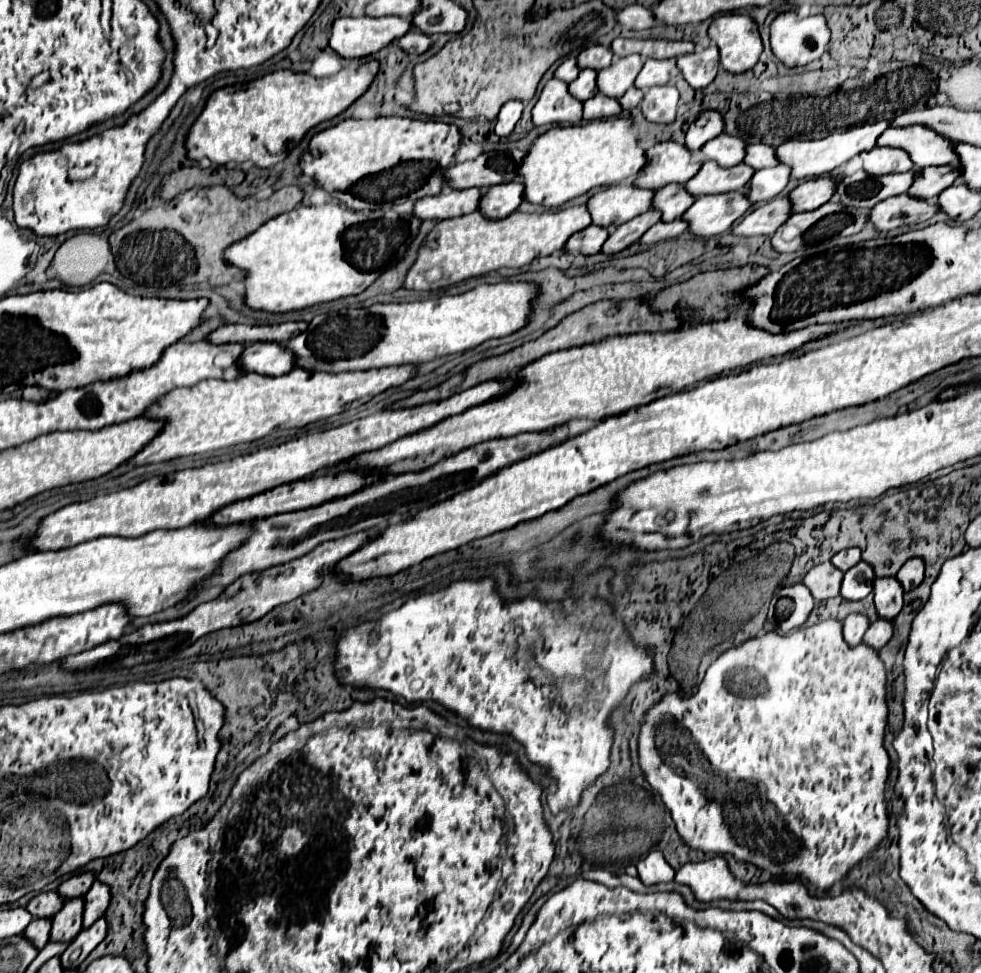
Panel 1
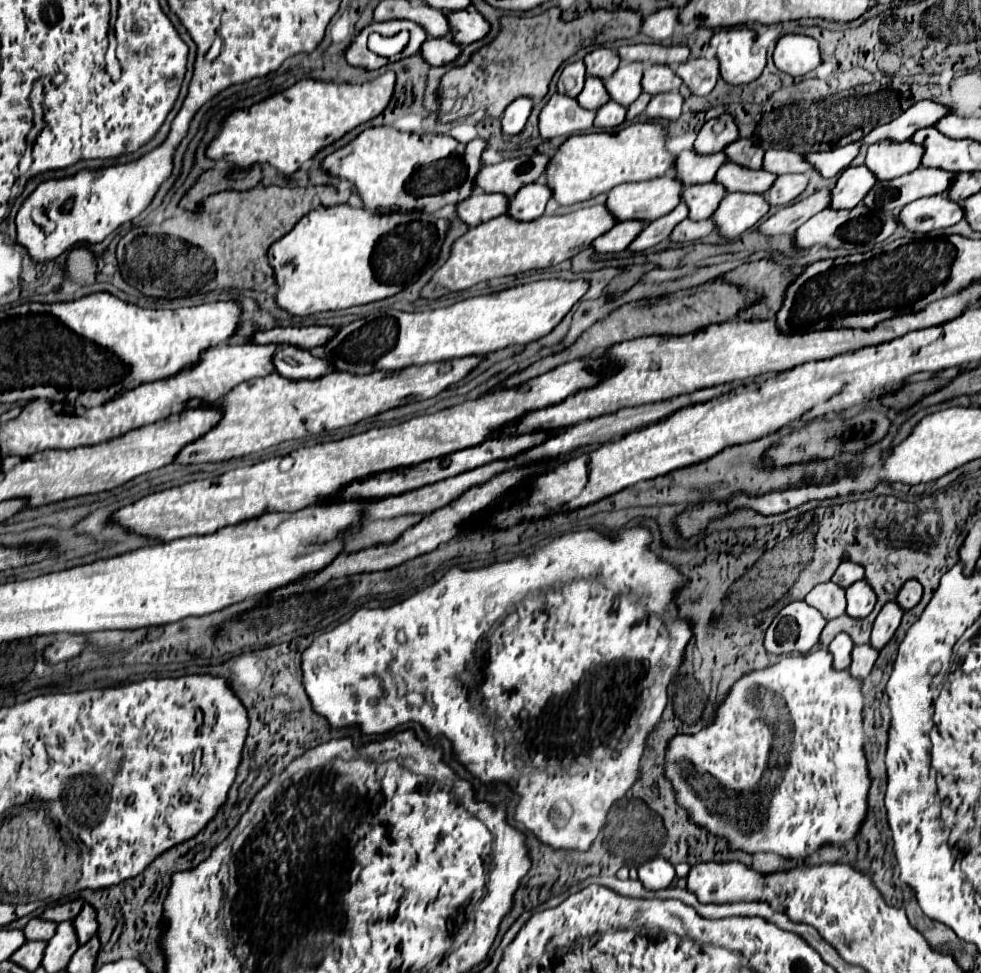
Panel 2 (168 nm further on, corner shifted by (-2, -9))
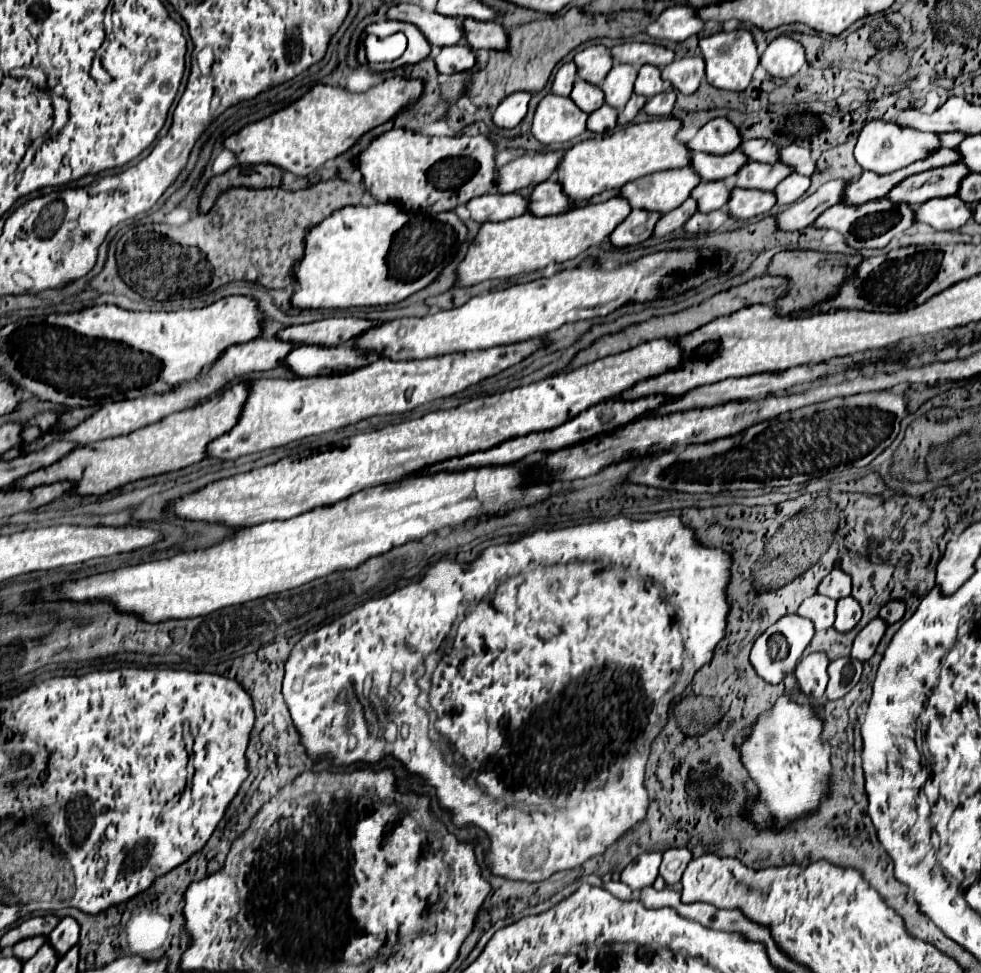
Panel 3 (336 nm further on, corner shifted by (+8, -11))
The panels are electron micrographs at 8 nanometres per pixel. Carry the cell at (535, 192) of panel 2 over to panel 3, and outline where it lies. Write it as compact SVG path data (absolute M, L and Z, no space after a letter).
M545 180L533 188L527 208L533 216L557 214L569 210L569 198L563 194L561 186L555 180Z

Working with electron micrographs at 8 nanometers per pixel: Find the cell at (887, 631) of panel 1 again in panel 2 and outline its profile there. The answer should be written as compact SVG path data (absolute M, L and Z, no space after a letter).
M863 644L863 646L855 646L853 652L851 652L851 666L849 666L849 672L851 676L855 676L857 680L865 680L877 660L879 652L875 648L869 648L869 644Z

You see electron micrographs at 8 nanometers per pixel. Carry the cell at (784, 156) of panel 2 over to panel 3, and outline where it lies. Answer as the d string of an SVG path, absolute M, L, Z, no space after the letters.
M795 144L785 146L783 150L779 150L779 162L791 166L797 174L803 174L803 176L811 176L813 174L811 152L805 150L805 148L799 148Z

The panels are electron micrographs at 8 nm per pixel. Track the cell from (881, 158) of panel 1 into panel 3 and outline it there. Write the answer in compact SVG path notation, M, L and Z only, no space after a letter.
M873 120L859 134L859 140L857 140L857 146L855 146L855 160L859 162L859 166L863 170L871 170L875 174L891 174L891 172L901 170L901 168L917 162L917 160L927 158L937 148L939 148L937 134L903 130L895 122Z

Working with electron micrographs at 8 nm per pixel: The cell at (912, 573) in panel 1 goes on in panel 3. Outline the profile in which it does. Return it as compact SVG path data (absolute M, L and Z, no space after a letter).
M891 600L891 602L887 602L887 604L881 608L881 612L879 612L879 616L881 616L887 624L893 624L893 622L901 620L903 614L905 614L905 602L903 602L903 600Z

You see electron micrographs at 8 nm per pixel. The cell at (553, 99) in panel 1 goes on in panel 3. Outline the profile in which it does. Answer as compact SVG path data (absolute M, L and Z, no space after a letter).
M547 94L535 110L531 132L541 144L567 142L585 132L585 122L587 114L571 98Z

